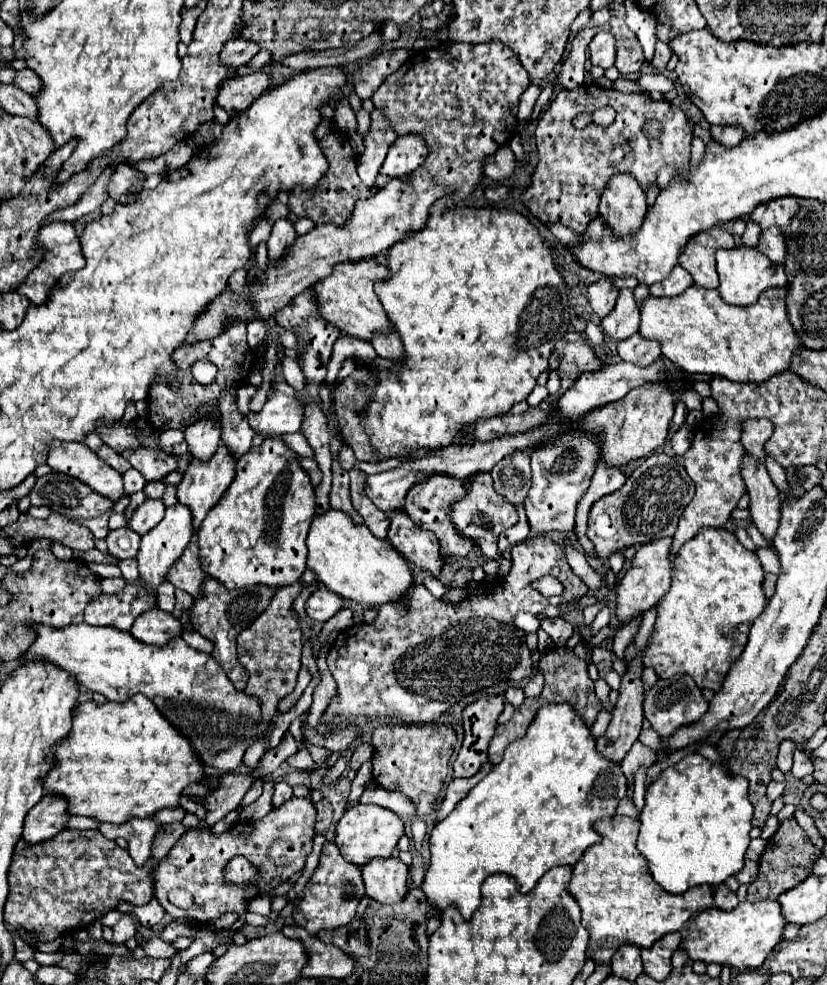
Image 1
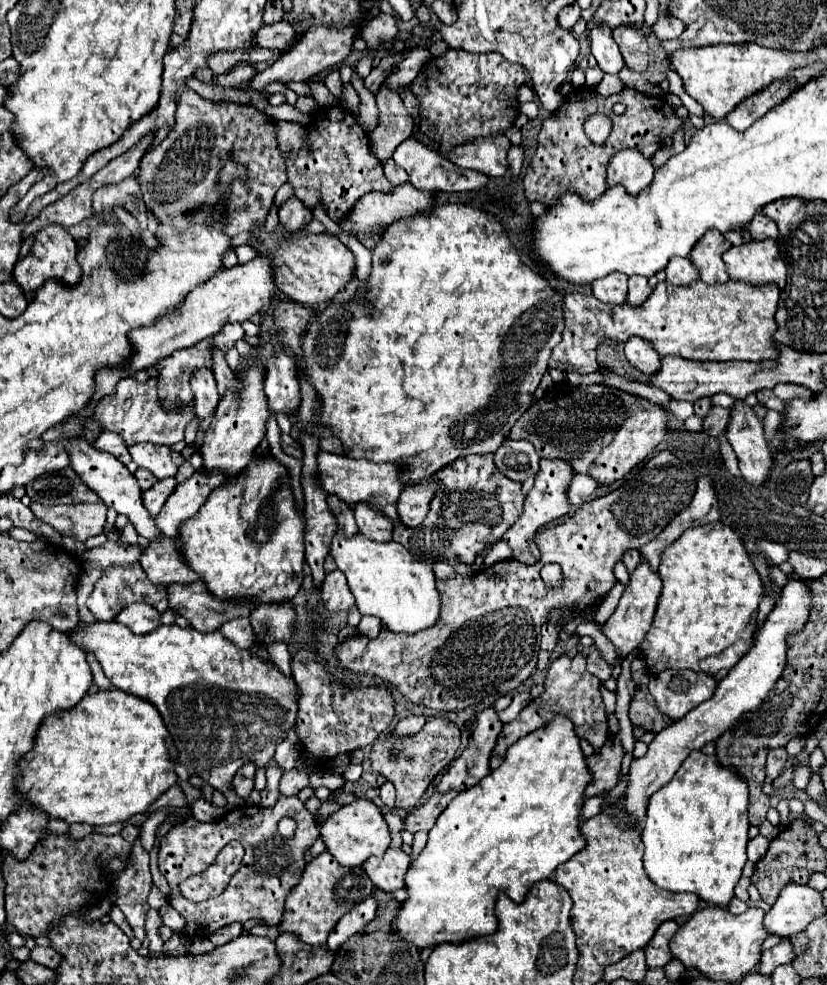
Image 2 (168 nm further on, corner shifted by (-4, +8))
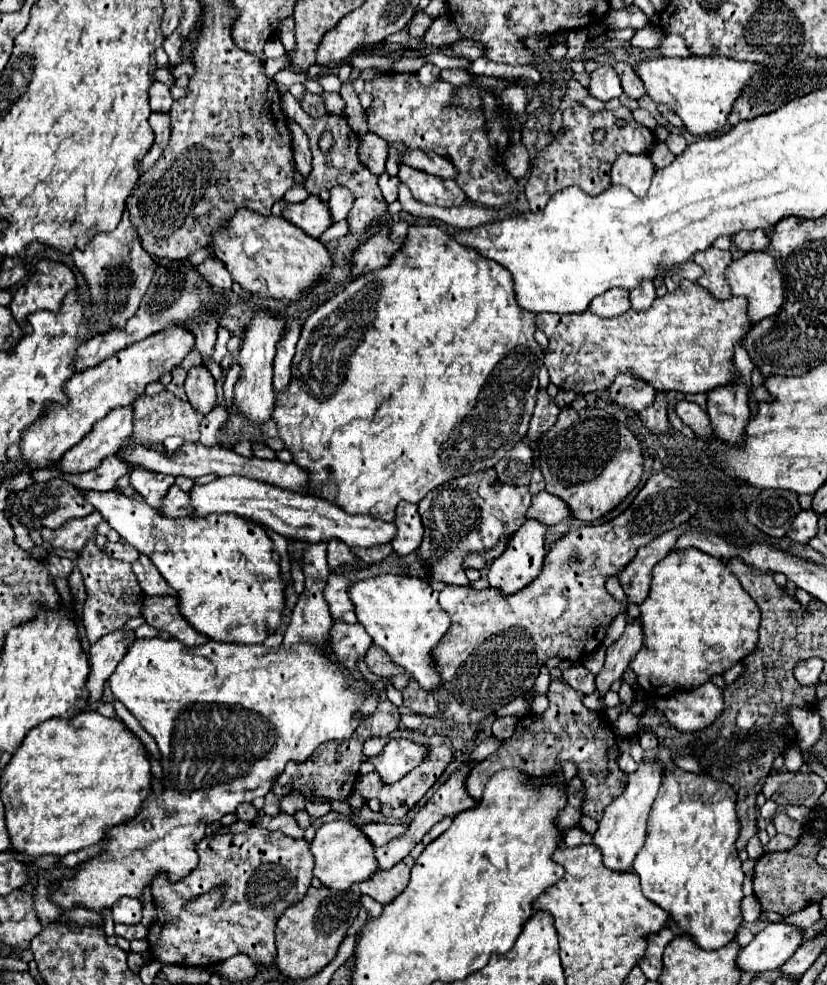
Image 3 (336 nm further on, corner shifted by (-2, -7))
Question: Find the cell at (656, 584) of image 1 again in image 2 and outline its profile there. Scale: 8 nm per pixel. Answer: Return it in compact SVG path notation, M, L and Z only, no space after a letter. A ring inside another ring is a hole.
M642 561L636 571L630 575L630 585L626 585L626 591L616 607L616 611L612 613L612 617L600 625L600 631L612 641L612 645L616 647L616 653L620 657L630 655L632 651L636 651L640 647L640 643L644 641L650 625L652 625L652 617L656 611L656 603L658 603L658 595L662 591L662 581L658 577L658 573L654 573L646 561Z

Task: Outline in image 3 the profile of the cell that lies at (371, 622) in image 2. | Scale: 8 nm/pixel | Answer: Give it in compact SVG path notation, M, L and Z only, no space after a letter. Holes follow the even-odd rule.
M370 644L364 660L366 660L368 668L370 668L374 674L378 674L378 676L382 676L382 678L388 678L388 680L394 684L394 688L398 688L398 690L402 690L402 688L406 686L406 682L410 680L410 674L402 672L402 668L396 666L396 664L390 660L390 656L388 656L380 646L376 646L376 644Z

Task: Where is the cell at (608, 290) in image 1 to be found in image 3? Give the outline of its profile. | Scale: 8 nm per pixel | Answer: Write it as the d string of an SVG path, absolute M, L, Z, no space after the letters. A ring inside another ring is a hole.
M612 288L600 296L596 296L590 302L590 310L600 316L600 318L614 318L630 310L630 300L628 300L628 290Z

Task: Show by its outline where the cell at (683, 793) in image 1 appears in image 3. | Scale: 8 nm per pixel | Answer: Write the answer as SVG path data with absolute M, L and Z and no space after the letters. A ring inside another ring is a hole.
M670 768L650 810L644 848L636 854L634 872L640 876L642 894L664 908L696 944L718 950L728 944L742 924L742 862L736 840L740 820L736 814L736 790L708 774L692 774Z

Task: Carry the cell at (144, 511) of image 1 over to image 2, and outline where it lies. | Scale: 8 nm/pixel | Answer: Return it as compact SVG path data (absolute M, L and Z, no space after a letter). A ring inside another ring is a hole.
M170 477L170 479L162 479L162 481L156 481L148 491L144 491L142 499L144 499L144 505L146 509L150 511L150 515L158 515L162 505L166 503L168 495L176 489L176 479Z

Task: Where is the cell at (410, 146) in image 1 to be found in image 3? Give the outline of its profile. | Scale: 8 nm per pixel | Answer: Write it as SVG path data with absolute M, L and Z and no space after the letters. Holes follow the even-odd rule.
M400 164L398 178L402 184L406 184L414 196L414 200L428 204L428 206L462 206L466 202L464 192L460 190L458 184L446 182L444 178L436 178L426 172L418 172L412 166ZM450 186L450 190L448 190Z

